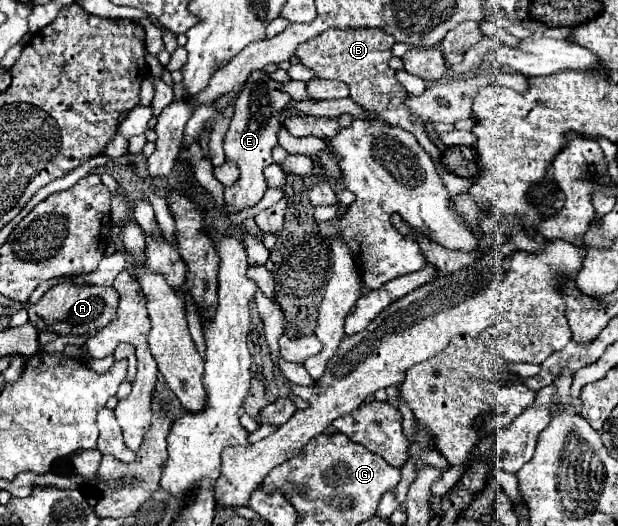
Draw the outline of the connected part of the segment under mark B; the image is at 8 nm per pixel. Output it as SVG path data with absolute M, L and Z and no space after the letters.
M328 28L320 36L300 44L296 48L296 56L304 66L308 66L316 74L316 78L346 82L350 88L350 98L360 108L364 108L366 120L382 120L386 124L400 126L412 132L420 142L420 146L434 160L436 172L442 184L446 186L450 198L456 198L470 190L472 180L456 176L454 172L446 170L446 166L442 164L442 150L428 138L426 124L416 114L412 114L410 108L404 104L408 92L396 80L396 72L388 66L388 60L392 58L392 46L394 46L394 38L388 36L386 32L380 32L380 28Z

